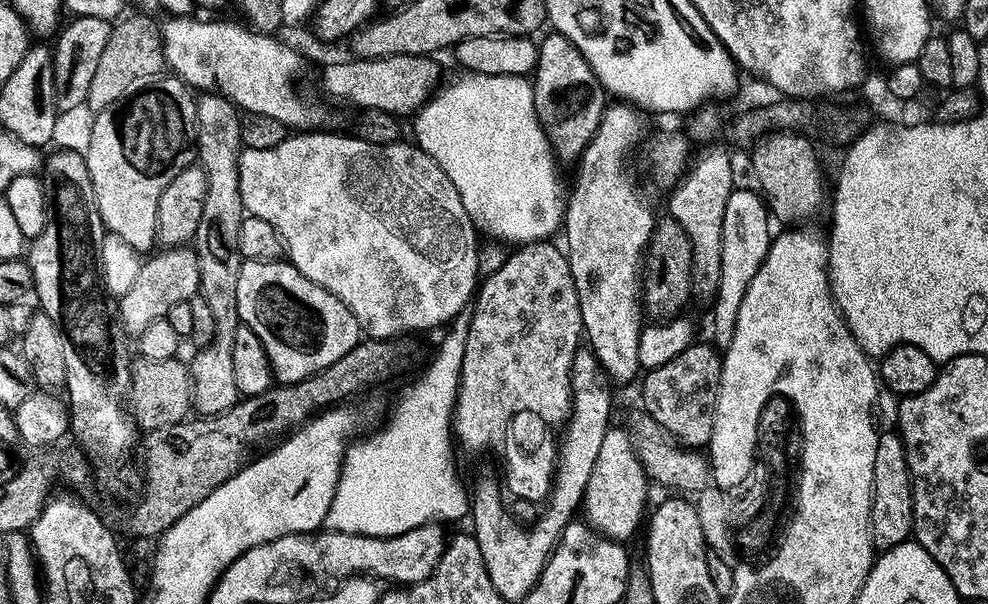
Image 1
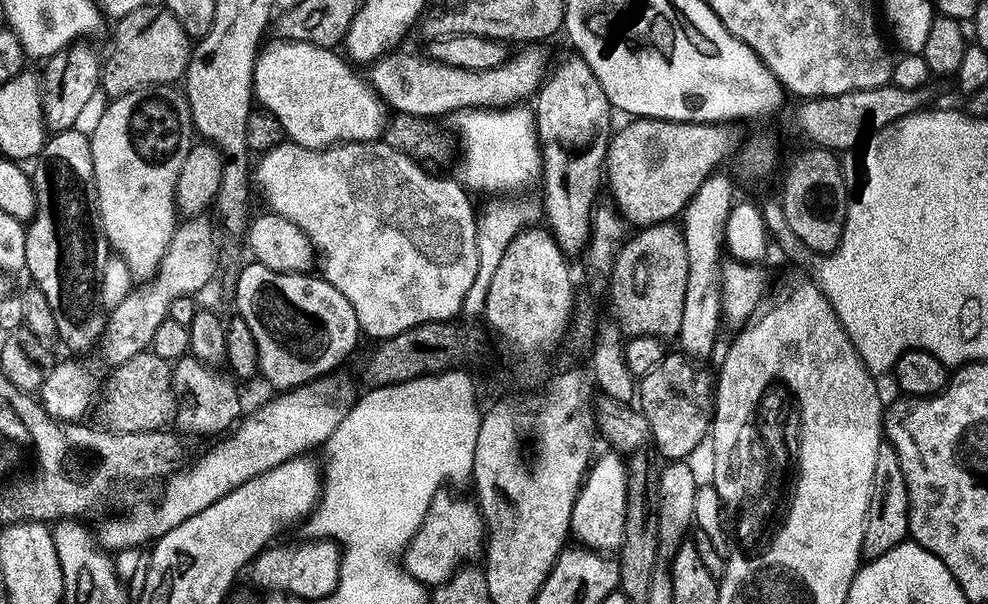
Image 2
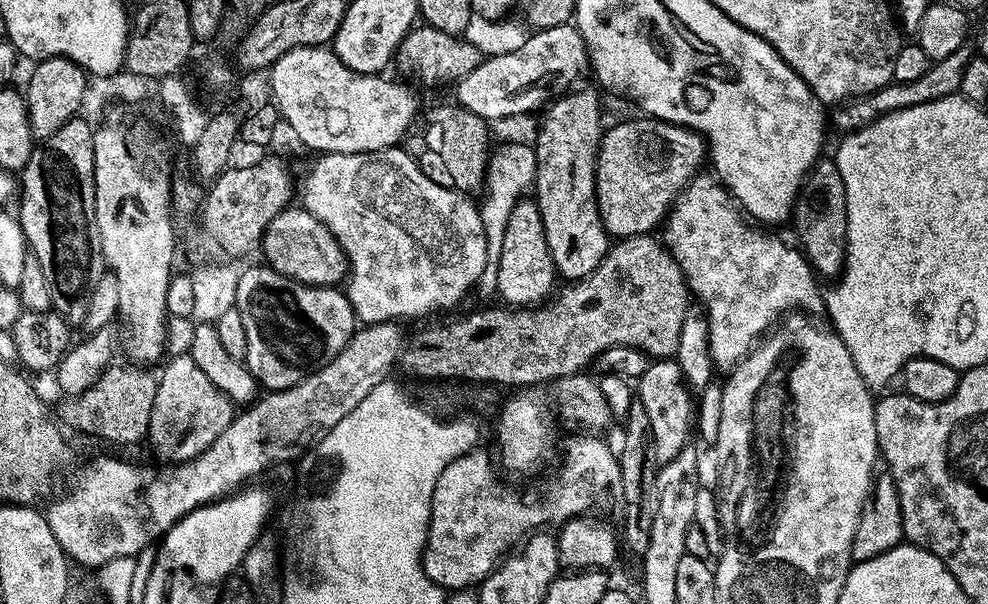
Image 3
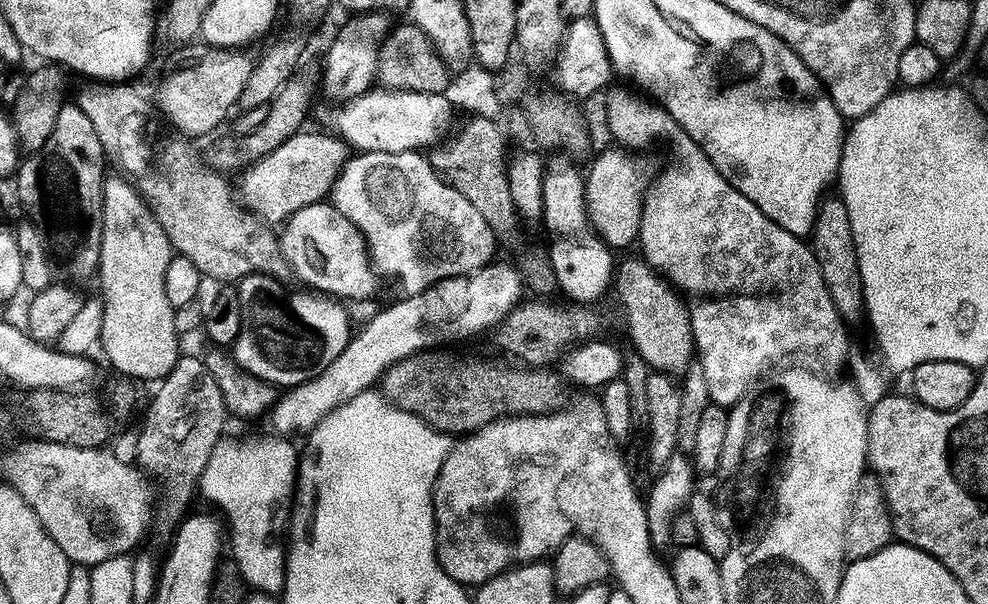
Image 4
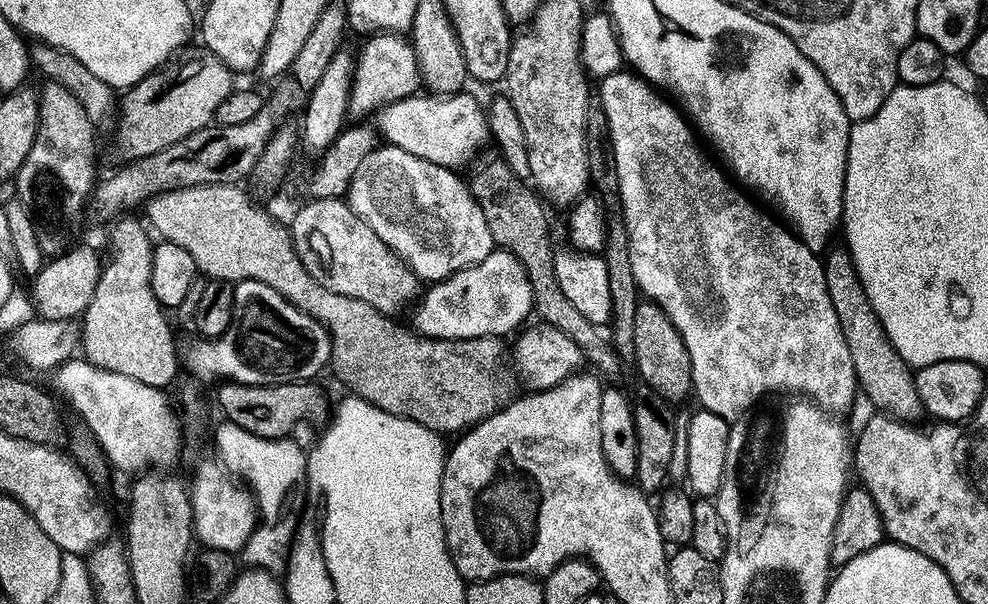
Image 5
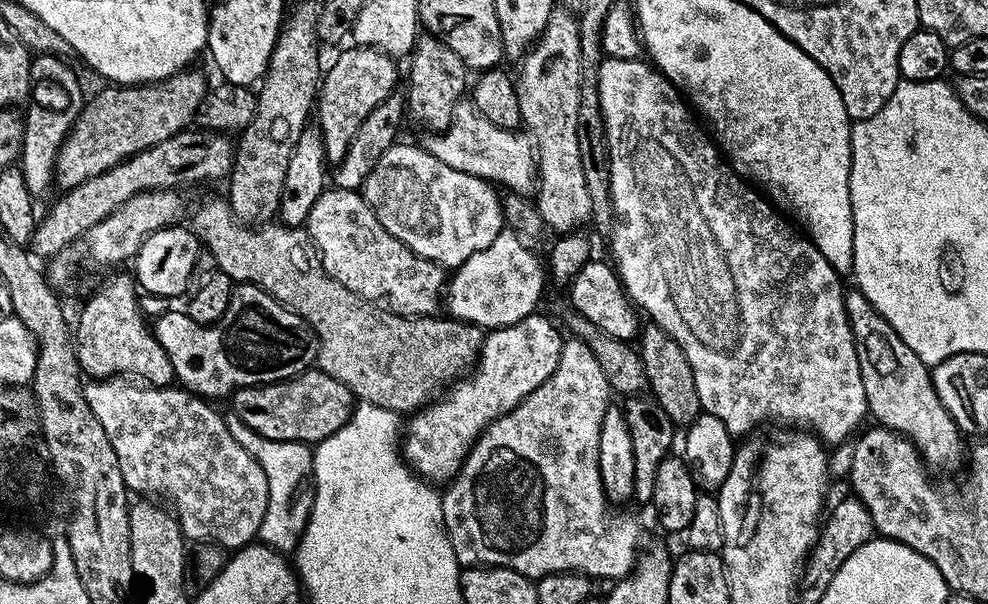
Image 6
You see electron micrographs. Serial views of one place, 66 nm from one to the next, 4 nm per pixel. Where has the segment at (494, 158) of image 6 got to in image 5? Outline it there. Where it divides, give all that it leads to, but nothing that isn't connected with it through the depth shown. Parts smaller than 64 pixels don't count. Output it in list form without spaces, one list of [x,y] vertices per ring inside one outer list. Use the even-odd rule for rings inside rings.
[[[461,90],[451,94],[417,94],[408,96],[393,104],[386,104],[378,113],[380,128],[378,132],[384,136],[389,145],[394,148],[406,150],[406,154],[414,154],[423,160],[429,160],[431,164],[437,164],[443,168],[460,170],[463,164],[471,165],[477,159],[480,147],[489,143],[490,133],[488,130],[488,118],[485,109],[468,93],[468,90]]]

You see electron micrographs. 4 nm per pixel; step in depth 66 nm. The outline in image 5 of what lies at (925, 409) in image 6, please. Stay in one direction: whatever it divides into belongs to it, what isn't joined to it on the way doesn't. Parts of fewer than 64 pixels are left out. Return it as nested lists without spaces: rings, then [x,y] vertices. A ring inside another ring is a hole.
[[[842,248],[836,251],[833,249],[827,253],[823,265],[826,288],[838,316],[842,334],[846,338],[857,385],[863,395],[865,392],[871,404],[877,407],[875,408],[877,411],[893,419],[905,422],[917,421],[917,417],[923,415],[924,409],[917,394],[913,369],[894,350],[893,344],[885,334],[877,312],[865,294],[864,285],[857,274],[851,253]]]

